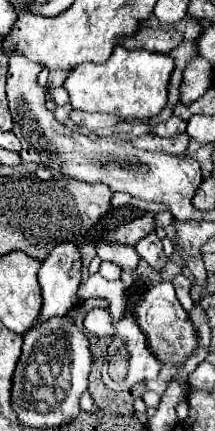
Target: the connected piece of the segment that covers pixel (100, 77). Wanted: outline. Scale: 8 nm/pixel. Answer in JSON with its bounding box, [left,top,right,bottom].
[64,45,174,121]

